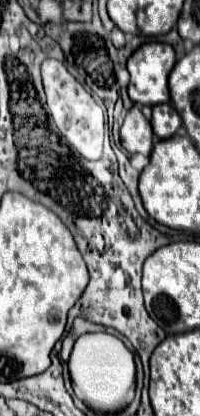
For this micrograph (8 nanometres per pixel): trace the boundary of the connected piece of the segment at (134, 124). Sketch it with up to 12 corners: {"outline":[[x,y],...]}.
{"outline":[[138,106],[120,128],[122,146],[130,154],[150,156],[152,126]]}

